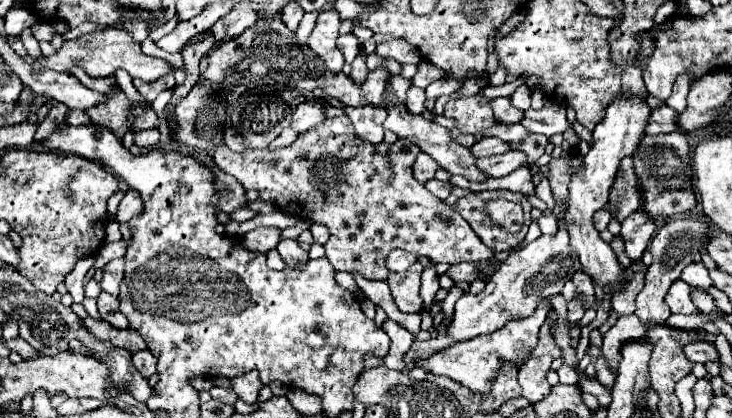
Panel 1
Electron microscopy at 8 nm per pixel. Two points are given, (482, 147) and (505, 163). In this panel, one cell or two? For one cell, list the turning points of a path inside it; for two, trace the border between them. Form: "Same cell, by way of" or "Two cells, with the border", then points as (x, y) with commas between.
Two cells, with the border (477, 159), (485, 158), (488, 156), (495, 156), (496, 154), (503, 154), (509, 152), (511, 149)

